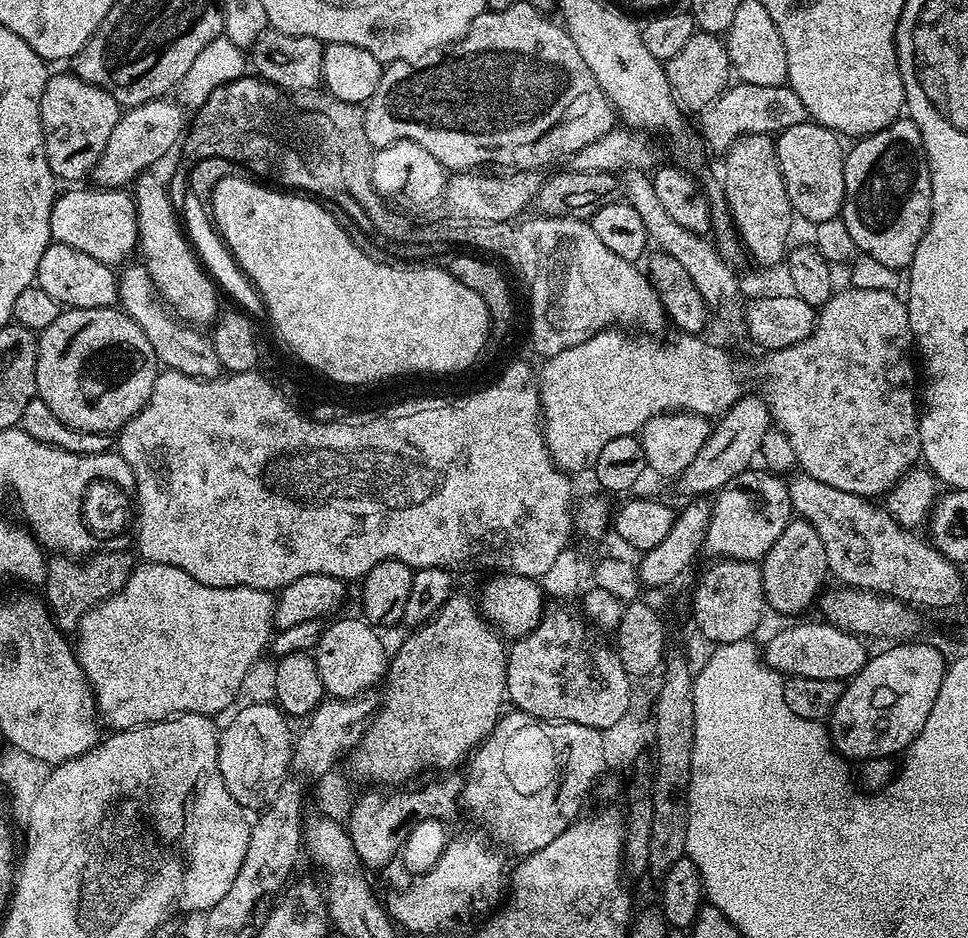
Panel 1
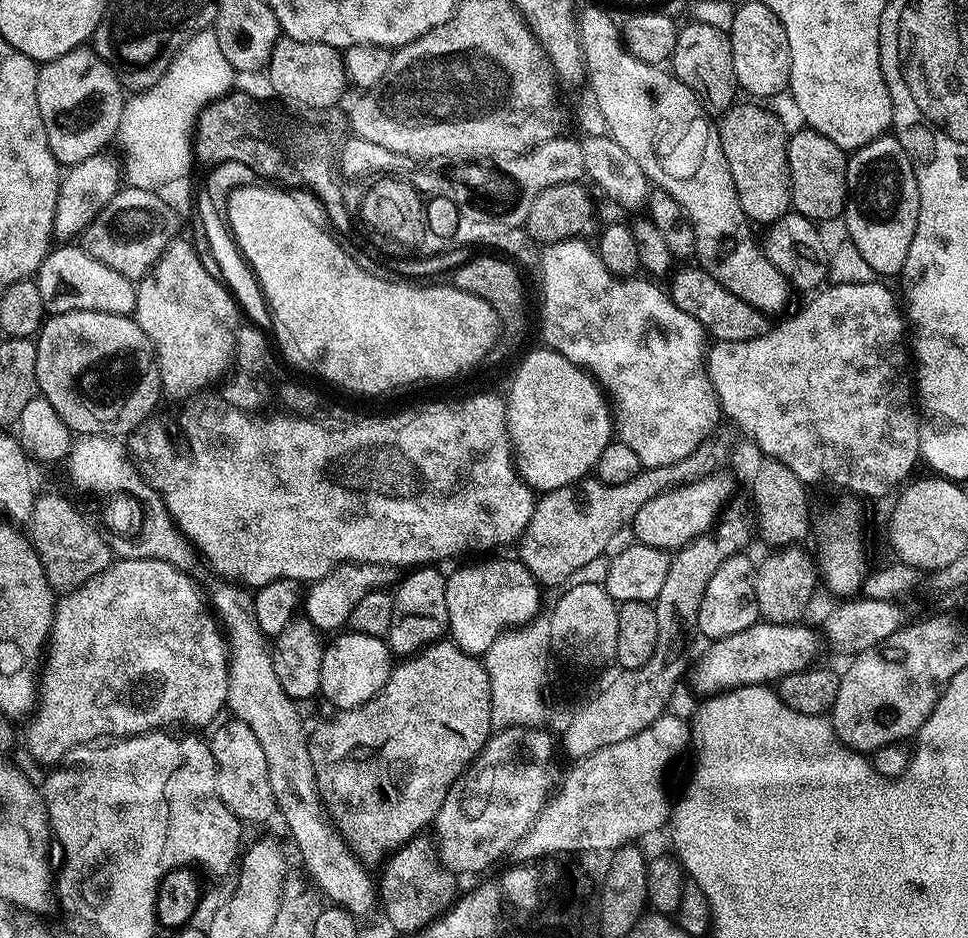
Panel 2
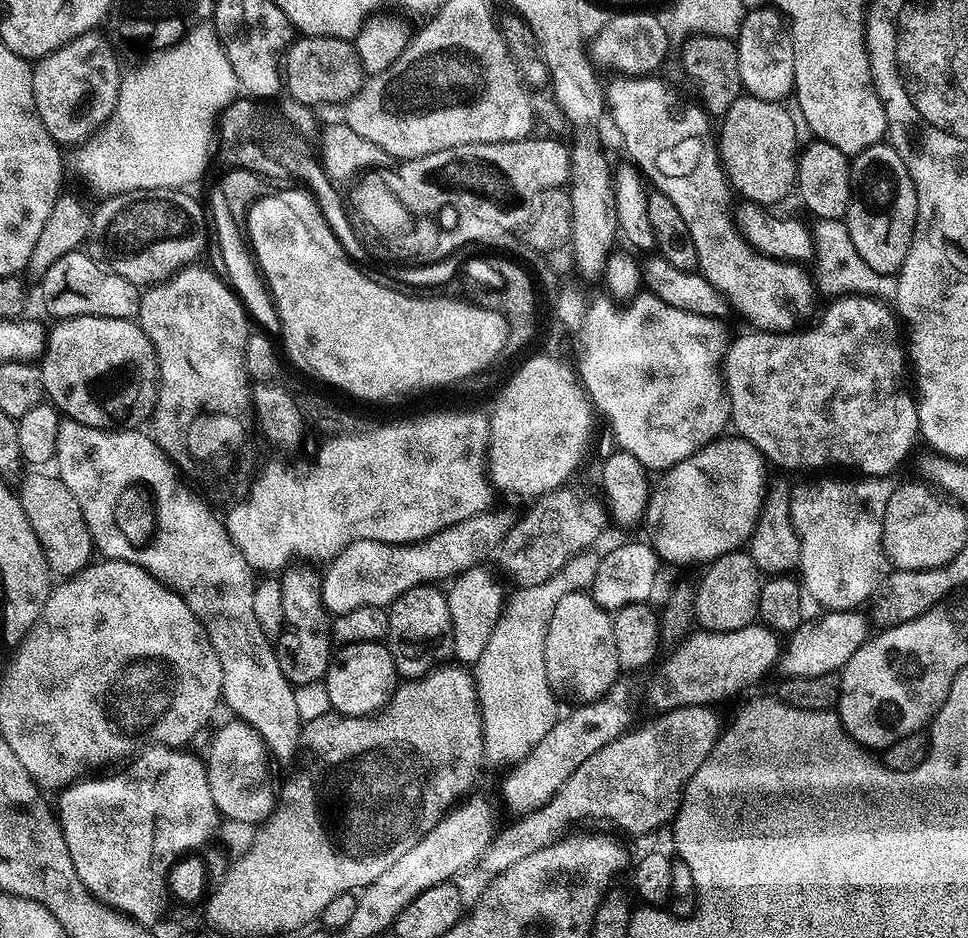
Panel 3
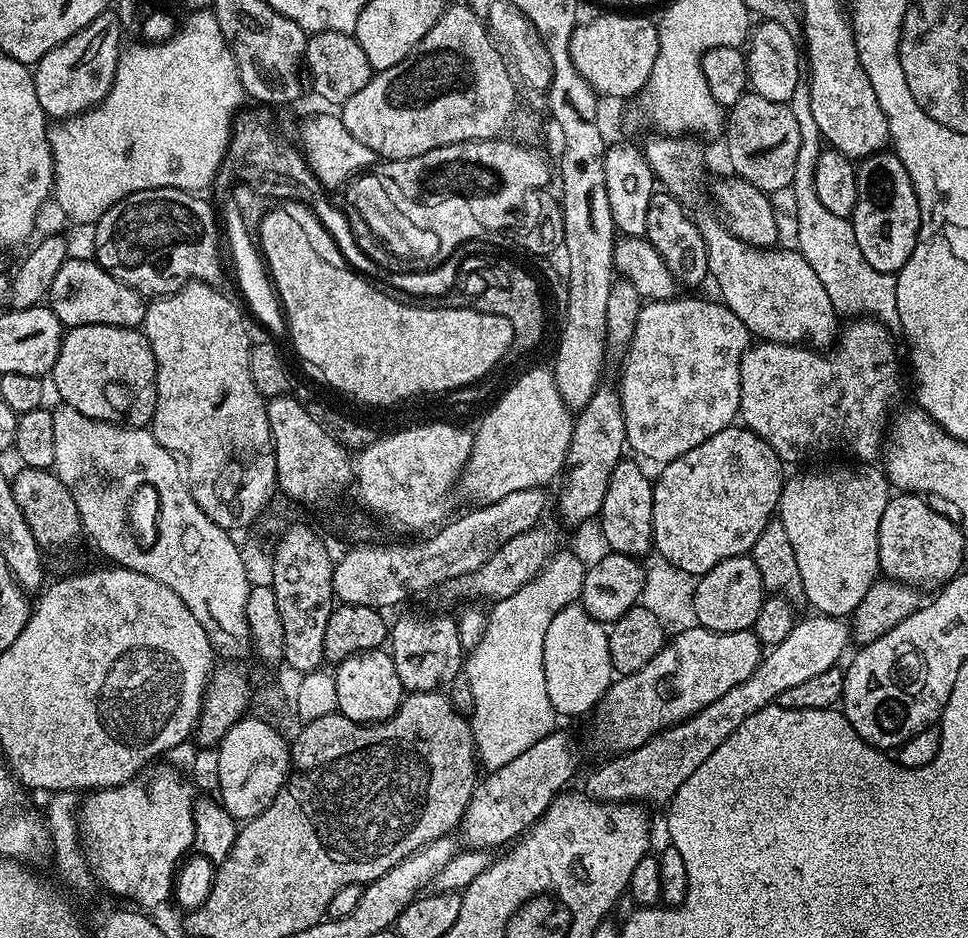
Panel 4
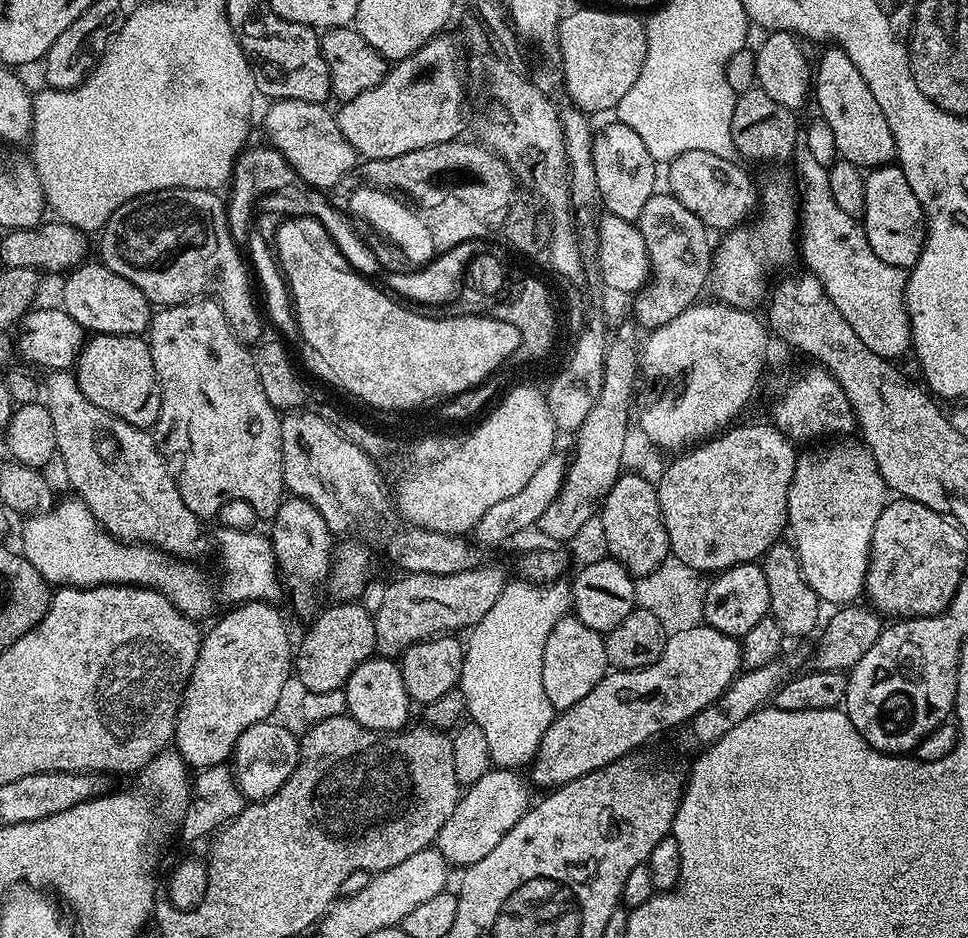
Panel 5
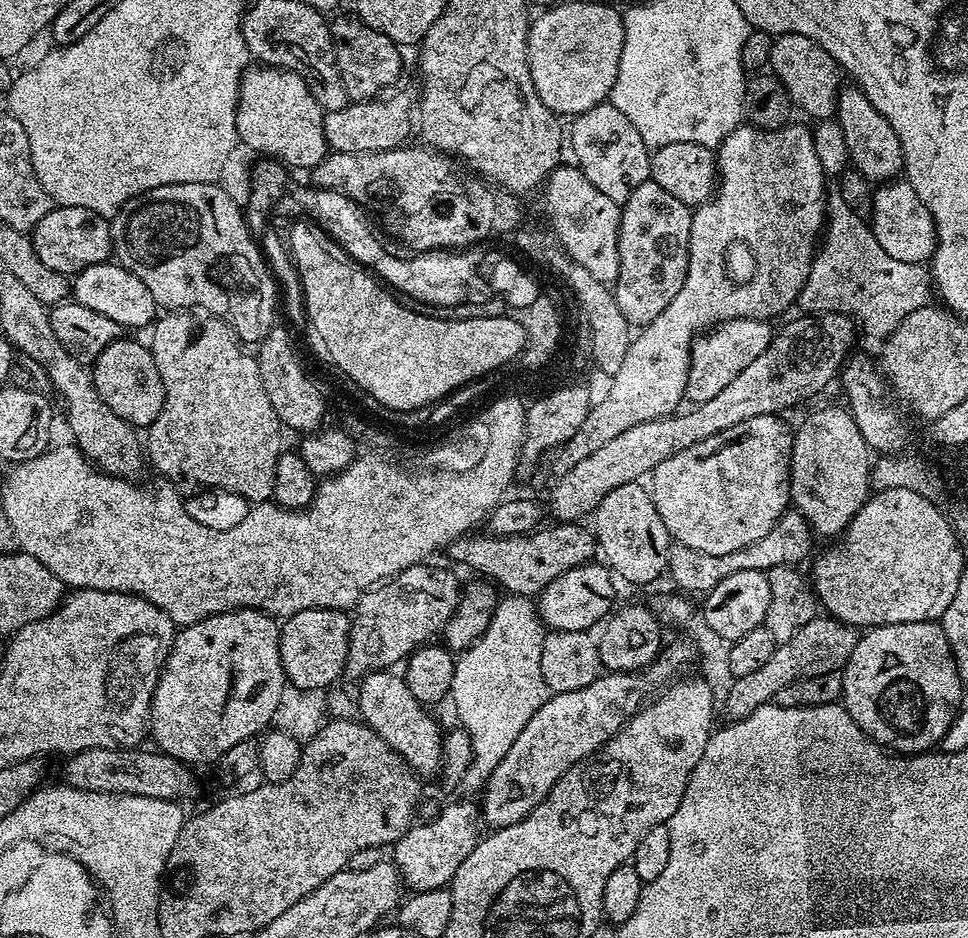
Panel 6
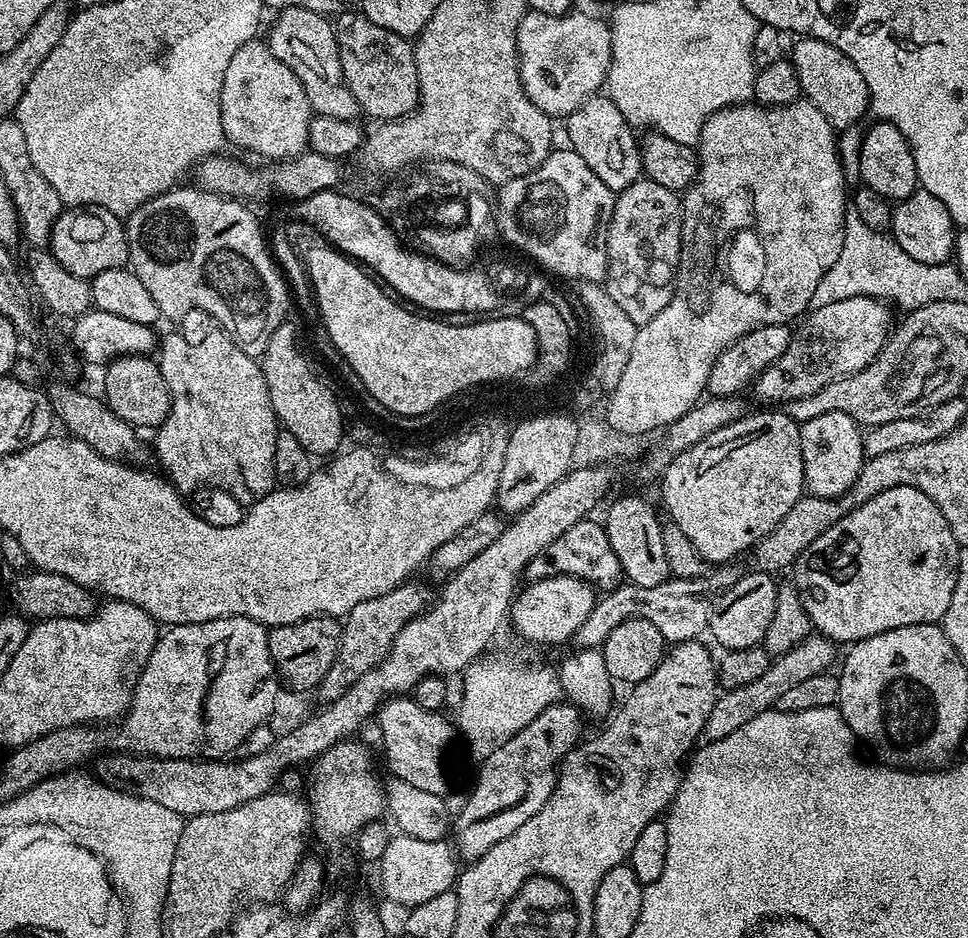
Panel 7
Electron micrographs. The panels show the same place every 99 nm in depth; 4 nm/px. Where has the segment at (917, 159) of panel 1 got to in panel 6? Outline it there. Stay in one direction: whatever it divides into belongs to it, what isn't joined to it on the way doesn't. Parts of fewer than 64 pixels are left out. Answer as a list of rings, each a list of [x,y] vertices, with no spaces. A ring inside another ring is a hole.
[[[907,179],[881,183],[873,191],[870,227],[880,246],[901,262],[927,265],[936,252],[936,223]]]

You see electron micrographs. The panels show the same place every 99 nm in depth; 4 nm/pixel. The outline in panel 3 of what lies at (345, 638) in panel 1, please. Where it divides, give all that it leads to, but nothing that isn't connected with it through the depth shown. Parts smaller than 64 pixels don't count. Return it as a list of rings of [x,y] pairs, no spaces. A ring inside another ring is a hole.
[[[358,642],[337,647],[333,651],[322,689],[328,695],[326,700],[331,705],[331,711],[342,716],[370,716],[386,706],[397,683],[398,673],[387,643]]]

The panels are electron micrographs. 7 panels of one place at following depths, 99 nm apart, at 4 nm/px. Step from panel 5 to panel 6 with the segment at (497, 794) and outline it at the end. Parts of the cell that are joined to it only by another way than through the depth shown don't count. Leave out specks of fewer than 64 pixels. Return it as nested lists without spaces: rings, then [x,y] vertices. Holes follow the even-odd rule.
[[[460,800],[457,804],[448,804],[429,824],[417,823],[408,829],[407,834],[396,841],[394,863],[401,881],[409,884],[412,892],[425,892],[435,888],[451,885],[454,874],[462,862],[474,850],[478,839],[476,833],[478,824],[478,808],[468,800]]]

